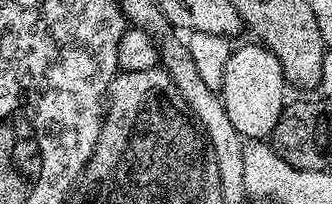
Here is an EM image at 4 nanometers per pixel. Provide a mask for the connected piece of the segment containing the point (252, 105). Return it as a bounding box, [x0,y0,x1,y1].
[220,43,286,140]

